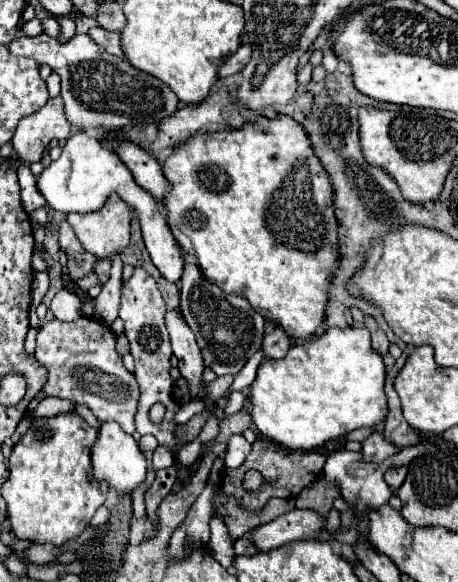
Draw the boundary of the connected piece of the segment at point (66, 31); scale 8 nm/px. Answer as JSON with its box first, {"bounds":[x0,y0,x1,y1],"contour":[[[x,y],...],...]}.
{"bounds":[58,17,75,43],"contour":[[[66,17],[58,19],[58,22],[61,28],[61,34],[58,40],[61,43],[66,43],[75,35],[75,22]]]}

